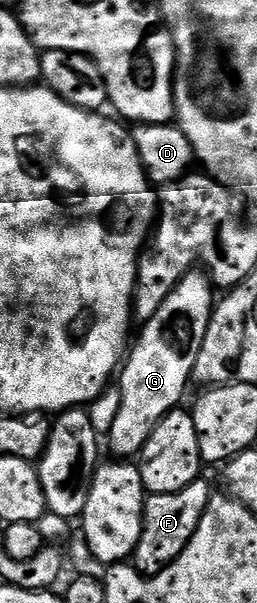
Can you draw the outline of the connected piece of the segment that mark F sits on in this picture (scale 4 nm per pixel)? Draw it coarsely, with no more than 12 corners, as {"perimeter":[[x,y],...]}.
{"perimeter":[[206,480],[145,499],[134,567],[162,574],[194,538]]}

